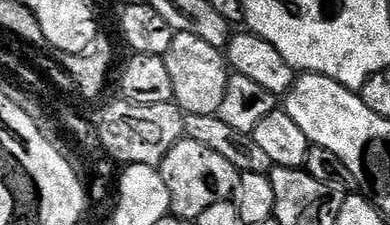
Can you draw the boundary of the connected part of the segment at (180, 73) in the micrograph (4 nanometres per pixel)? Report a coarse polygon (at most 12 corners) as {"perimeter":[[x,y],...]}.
{"perimeter":[[178,31],[163,56],[176,106],[219,114],[225,52]]}

